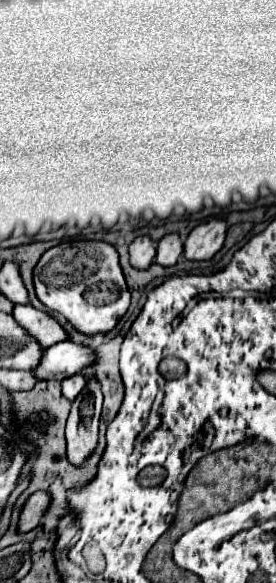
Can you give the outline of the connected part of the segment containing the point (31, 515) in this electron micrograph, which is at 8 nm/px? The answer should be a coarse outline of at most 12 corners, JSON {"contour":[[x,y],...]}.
{"contour":[[35,492],[23,508],[19,532],[39,526],[51,502],[49,492]]}

